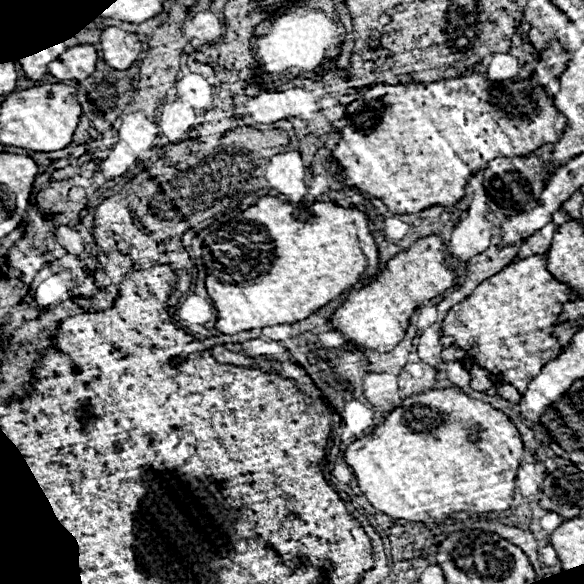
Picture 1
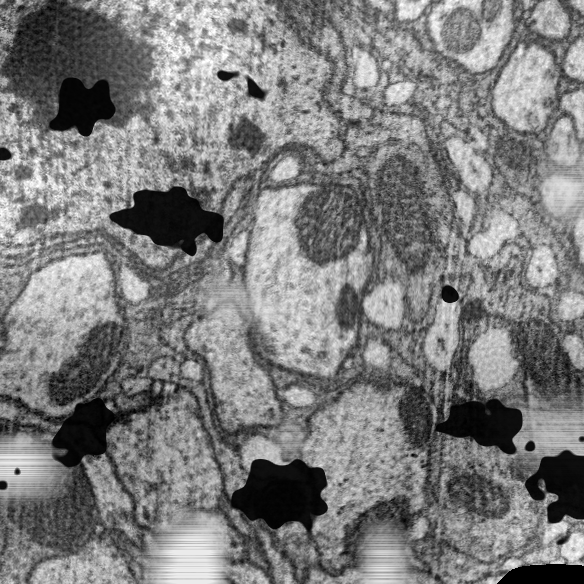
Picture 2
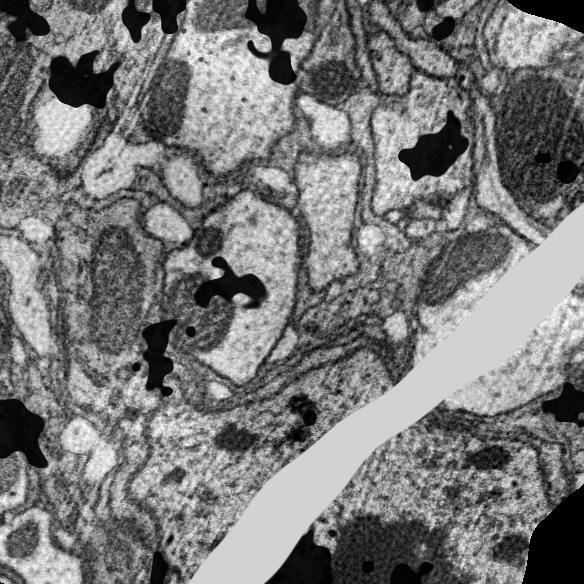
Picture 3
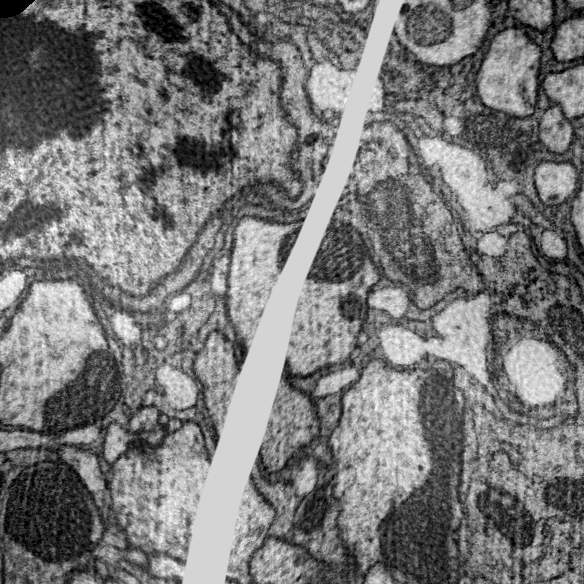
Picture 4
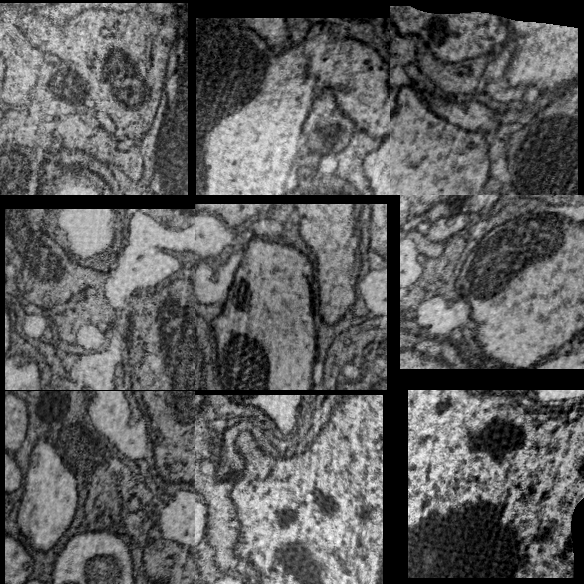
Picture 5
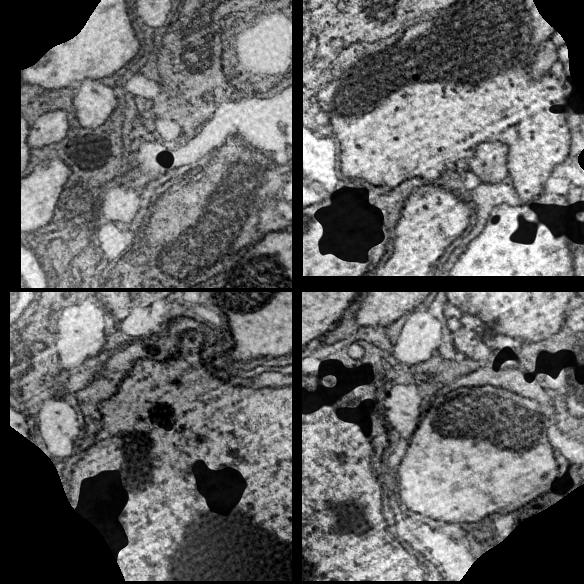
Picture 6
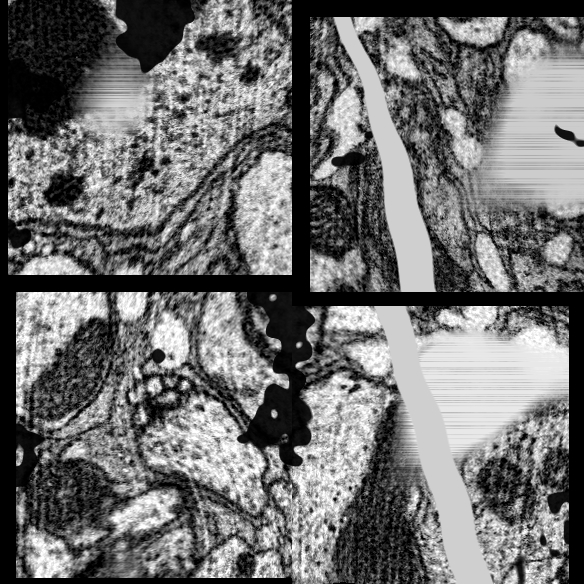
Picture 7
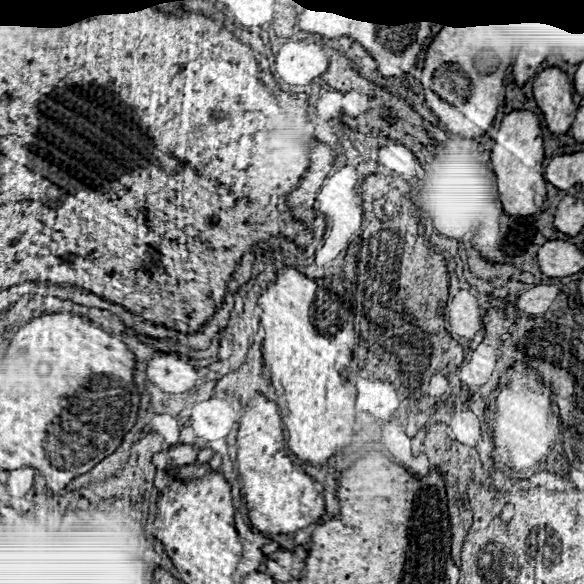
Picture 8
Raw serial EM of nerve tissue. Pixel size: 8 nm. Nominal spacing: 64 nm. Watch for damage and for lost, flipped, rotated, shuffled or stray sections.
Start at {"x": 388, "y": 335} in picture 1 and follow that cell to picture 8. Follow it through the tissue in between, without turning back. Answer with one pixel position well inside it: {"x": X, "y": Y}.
{"x": 281, "y": 498}

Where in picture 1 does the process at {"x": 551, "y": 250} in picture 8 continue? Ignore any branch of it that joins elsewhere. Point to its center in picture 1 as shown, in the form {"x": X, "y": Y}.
{"x": 121, "y": 48}

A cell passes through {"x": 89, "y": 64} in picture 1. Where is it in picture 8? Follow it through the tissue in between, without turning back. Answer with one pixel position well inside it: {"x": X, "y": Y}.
{"x": 570, "y": 217}

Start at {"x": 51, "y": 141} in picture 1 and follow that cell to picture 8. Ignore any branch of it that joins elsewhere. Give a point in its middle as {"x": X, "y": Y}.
{"x": 517, "y": 152}

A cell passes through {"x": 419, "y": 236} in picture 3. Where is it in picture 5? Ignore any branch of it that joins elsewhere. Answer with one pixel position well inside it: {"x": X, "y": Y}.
{"x": 443, "y": 229}

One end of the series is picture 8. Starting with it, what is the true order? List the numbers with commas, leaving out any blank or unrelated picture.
8, 7, 6, 5, 4, 3, 2, 1

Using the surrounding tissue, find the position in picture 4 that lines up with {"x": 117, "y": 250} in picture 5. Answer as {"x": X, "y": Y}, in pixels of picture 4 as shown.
{"x": 499, "y": 347}

